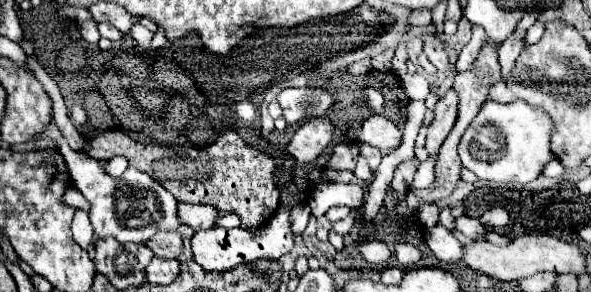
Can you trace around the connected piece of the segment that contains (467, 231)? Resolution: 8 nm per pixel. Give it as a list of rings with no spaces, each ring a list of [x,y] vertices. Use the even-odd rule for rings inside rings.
[[[462,215],[456,218],[452,234],[463,244],[468,244],[471,240],[484,240],[487,231],[488,227],[485,225],[483,217],[472,218]]]

